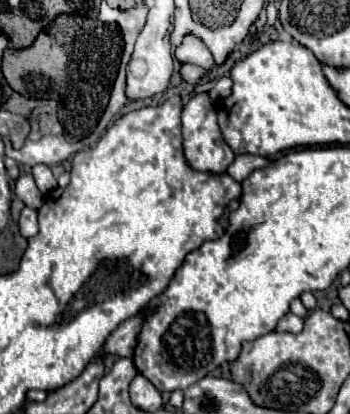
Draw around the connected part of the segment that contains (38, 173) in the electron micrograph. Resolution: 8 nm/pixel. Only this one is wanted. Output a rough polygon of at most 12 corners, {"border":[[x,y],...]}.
{"border":[[34,165],[32,175],[44,195],[56,189],[50,167]]}

